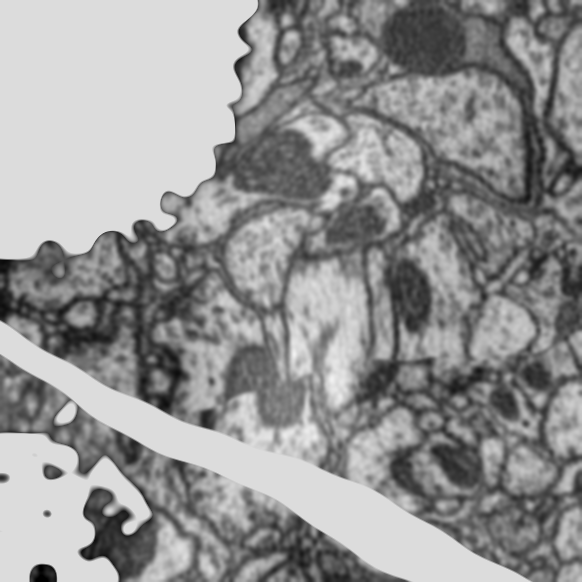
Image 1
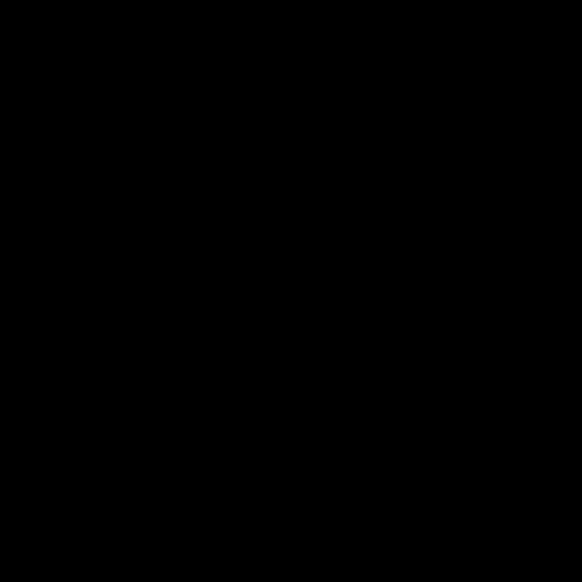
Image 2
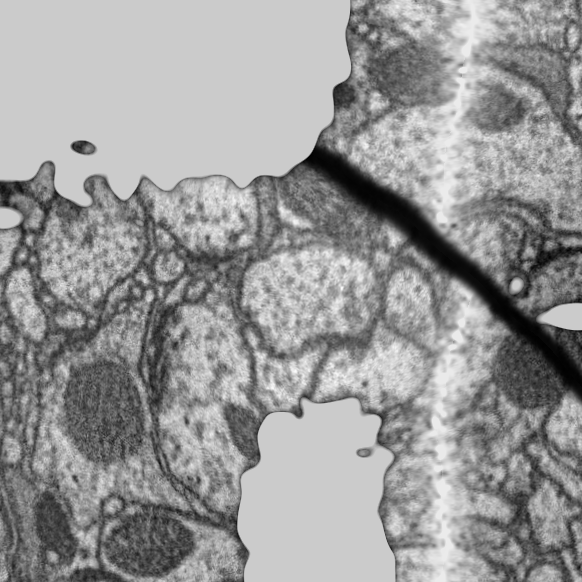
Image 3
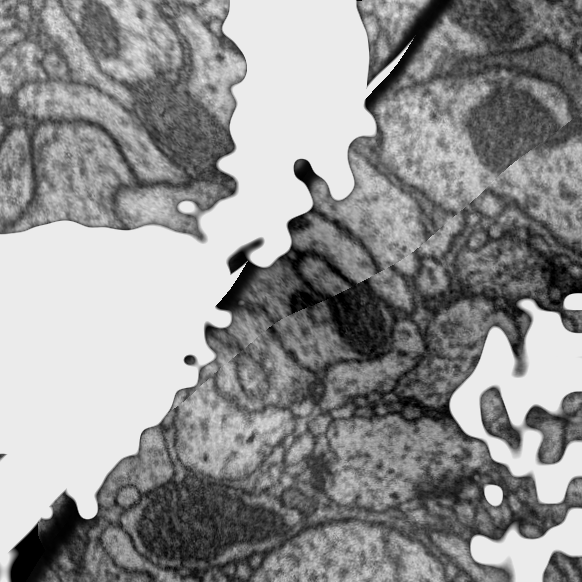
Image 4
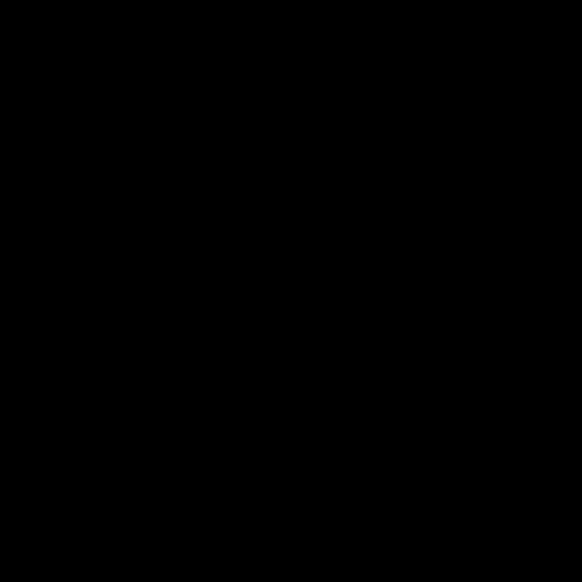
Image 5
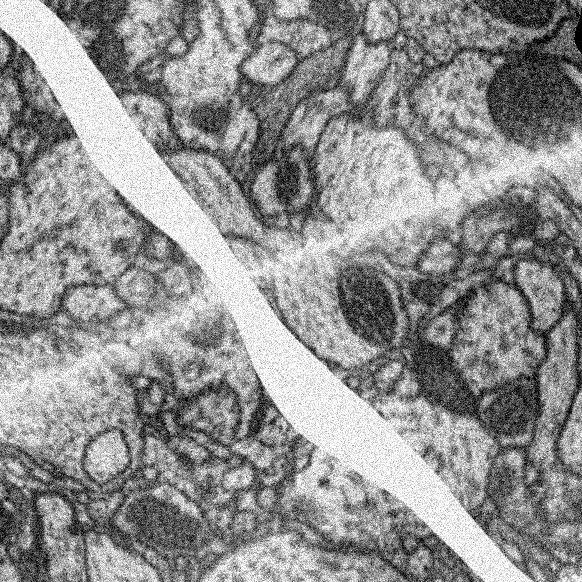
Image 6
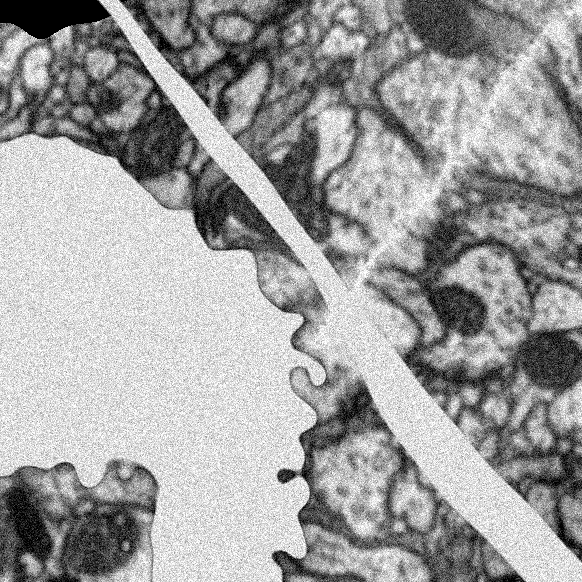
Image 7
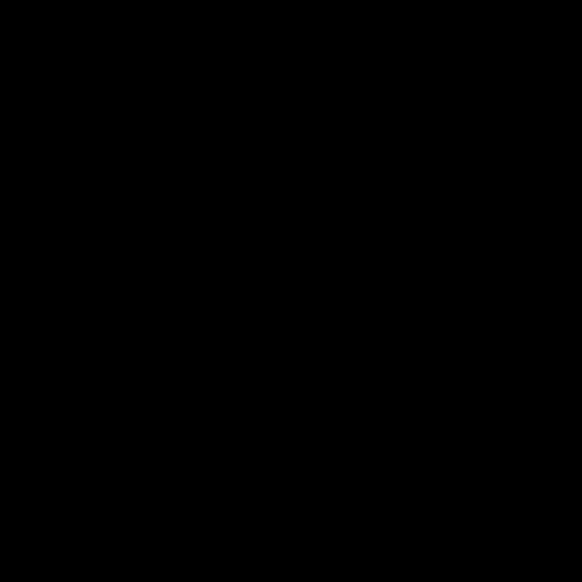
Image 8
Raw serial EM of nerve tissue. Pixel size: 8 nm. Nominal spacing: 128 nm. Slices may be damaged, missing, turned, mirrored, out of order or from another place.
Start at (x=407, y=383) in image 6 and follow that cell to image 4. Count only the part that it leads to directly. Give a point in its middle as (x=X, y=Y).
(x=412, y=411)

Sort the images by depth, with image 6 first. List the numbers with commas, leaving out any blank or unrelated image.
6, 4, 3, 7, 1

